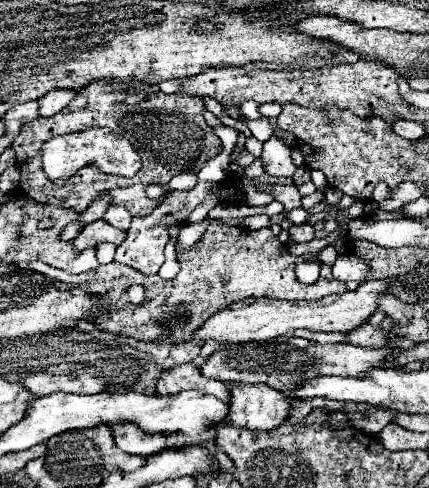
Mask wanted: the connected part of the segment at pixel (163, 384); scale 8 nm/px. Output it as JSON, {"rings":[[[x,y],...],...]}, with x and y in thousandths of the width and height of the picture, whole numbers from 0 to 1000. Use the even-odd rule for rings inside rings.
{"rings":[[[452,742],[415,746],[396,758],[382,758],[368,775],[368,787],[364,787],[364,807],[368,811],[415,807],[424,799],[462,799],[462,803],[494,807],[494,811],[517,816],[517,820],[536,820],[531,795],[522,787],[513,787],[513,779],[466,770],[466,758]]]}

